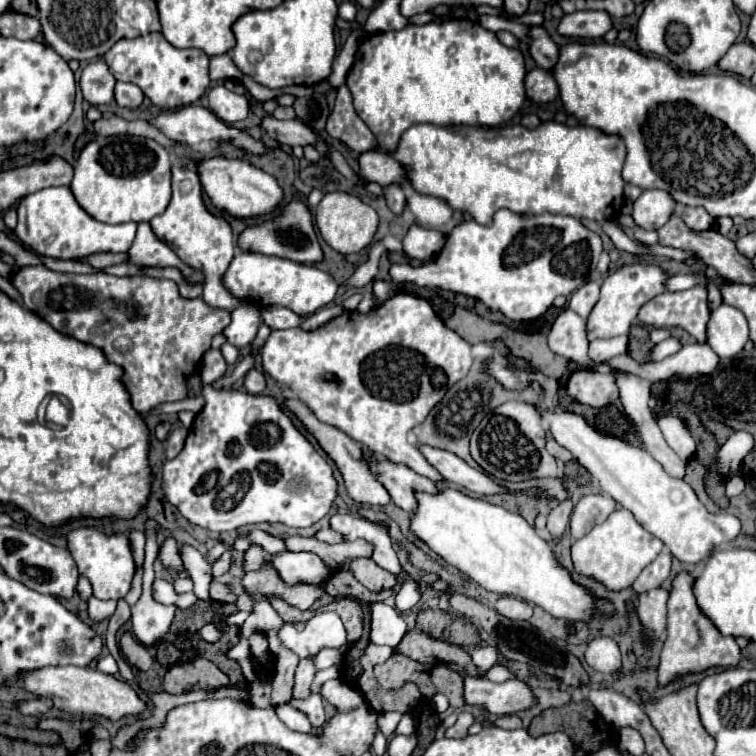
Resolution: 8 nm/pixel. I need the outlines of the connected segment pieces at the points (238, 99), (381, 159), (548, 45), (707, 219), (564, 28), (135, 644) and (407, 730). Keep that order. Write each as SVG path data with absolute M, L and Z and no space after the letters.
M215 85L209 89L209 105L211 111L225 123L235 123L247 117L249 103L245 95L235 95L233 91L225 89L223 85Z
M365 151L357 157L361 177L367 181L375 181L379 185L401 183L403 169L387 151Z
M531 27L531 57L535 59L535 63L545 69L545 71L553 71L553 67L557 65L559 59L559 47L549 39L547 31L543 27Z
M683 207L683 221L693 231L711 229L715 223L715 219L703 207Z
M575 11L561 19L557 31L573 39L597 39L611 29L611 17L605 11Z
M125 633L125 635L121 637L119 647L121 647L125 659L127 659L131 665L135 665L137 669L147 671L147 669L151 667L153 659L151 659L151 655L147 653L147 647L145 647L137 637L133 637L131 633Z
M410 712L405 713L395 730L395 734L411 735L415 733L416 728L417 728L417 719Z

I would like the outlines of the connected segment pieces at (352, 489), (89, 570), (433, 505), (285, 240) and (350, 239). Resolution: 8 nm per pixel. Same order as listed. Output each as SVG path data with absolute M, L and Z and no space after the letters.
M289 399L289 401L287 401L287 407L303 421L303 425L307 427L307 431L317 437L319 445L321 445L321 447L329 453L329 457L337 463L337 467L339 467L339 471L341 471L341 475L343 475L343 479L345 479L347 493L351 495L353 501L357 501L357 503L369 503L369 505L387 505L387 503L391 503L389 493L387 493L385 487L375 479L375 475L369 471L367 463L363 461L363 457L361 457L361 445L359 445L357 441L353 441L347 433L343 433L341 429L337 429L337 427L333 427L333 425L321 423L321 421L313 415L313 411L309 411L309 407L307 407L305 403L301 403L299 399Z
M77 529L67 535L67 543L79 573L91 581L93 595L97 599L123 599L129 593L135 565L129 549L129 539L125 535L105 535L95 529Z
M451 487L437 489L435 493L415 491L415 499L417 509L409 521L413 535L483 589L497 595L521 597L531 605L543 607L553 617L569 621L587 621L593 615L613 613L609 601L593 599L569 579L569 573L555 561L547 541L521 515L483 499L473 499Z
M299 199L285 203L283 209L279 209L269 221L263 221L263 225L245 229L239 235L239 247L247 249L247 251L265 253L265 255L285 257L285 259L291 259L291 261L297 261L297 263L317 263L317 261L323 259L323 251L319 247L319 241L313 235L311 213Z
M333 191L323 197L323 201L315 209L315 219L317 227L321 231L321 237L339 253L343 255L355 255L369 247L373 241L373 235L379 227L379 217L373 207L363 203L359 197L343 193L343 191Z

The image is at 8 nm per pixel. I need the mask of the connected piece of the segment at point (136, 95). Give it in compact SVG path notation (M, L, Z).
M117 81L115 85L115 101L121 105L121 107L129 107L129 109L135 109L143 103L143 91L135 85L135 83L123 83L123 81Z

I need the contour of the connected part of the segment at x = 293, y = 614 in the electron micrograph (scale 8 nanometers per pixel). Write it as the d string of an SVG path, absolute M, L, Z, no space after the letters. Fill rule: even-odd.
M273 599L273 607L279 613L279 617L283 621L287 621L287 623L307 623L311 619L311 615L313 615L313 611L295 609L289 603L285 603L283 599Z

